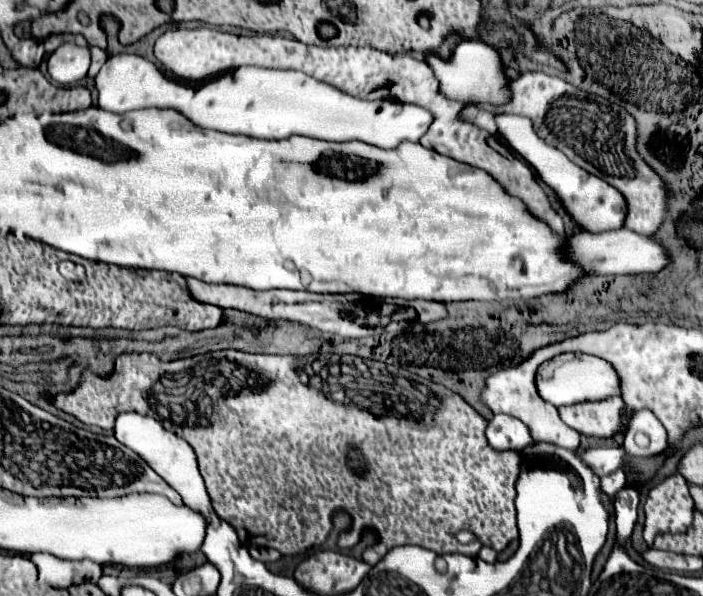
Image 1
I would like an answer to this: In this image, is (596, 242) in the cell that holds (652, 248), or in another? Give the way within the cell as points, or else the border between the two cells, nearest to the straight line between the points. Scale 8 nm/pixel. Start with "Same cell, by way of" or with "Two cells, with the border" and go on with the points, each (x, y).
Same cell, by way of (624, 253)

